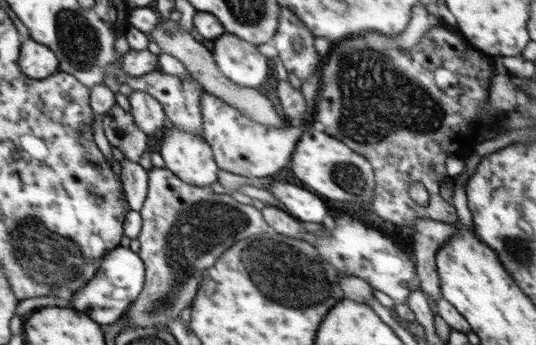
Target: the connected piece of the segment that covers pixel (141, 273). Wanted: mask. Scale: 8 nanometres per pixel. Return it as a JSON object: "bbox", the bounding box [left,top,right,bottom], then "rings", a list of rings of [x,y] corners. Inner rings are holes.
{"bbox":[73,245,145,324],"rings":[[[121,245],[110,250],[99,263],[99,271],[83,286],[83,290],[77,292],[73,298],[73,308],[79,312],[85,312],[99,324],[113,324],[128,310],[136,296],[143,290],[145,278],[145,266],[138,253],[129,247]]]}

